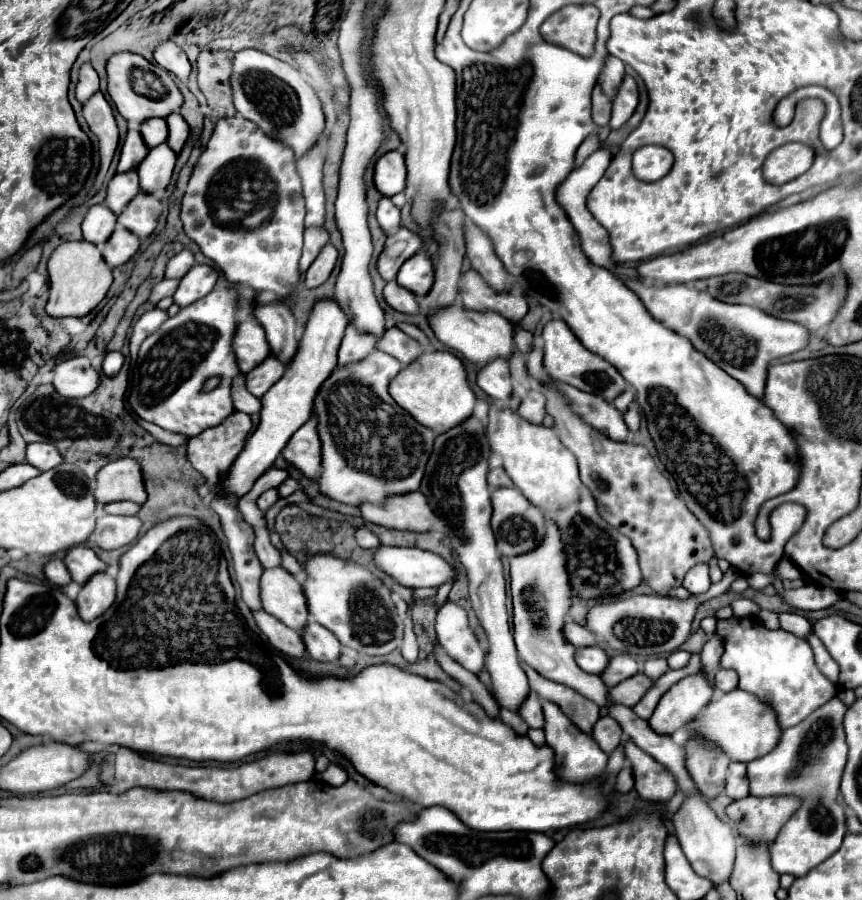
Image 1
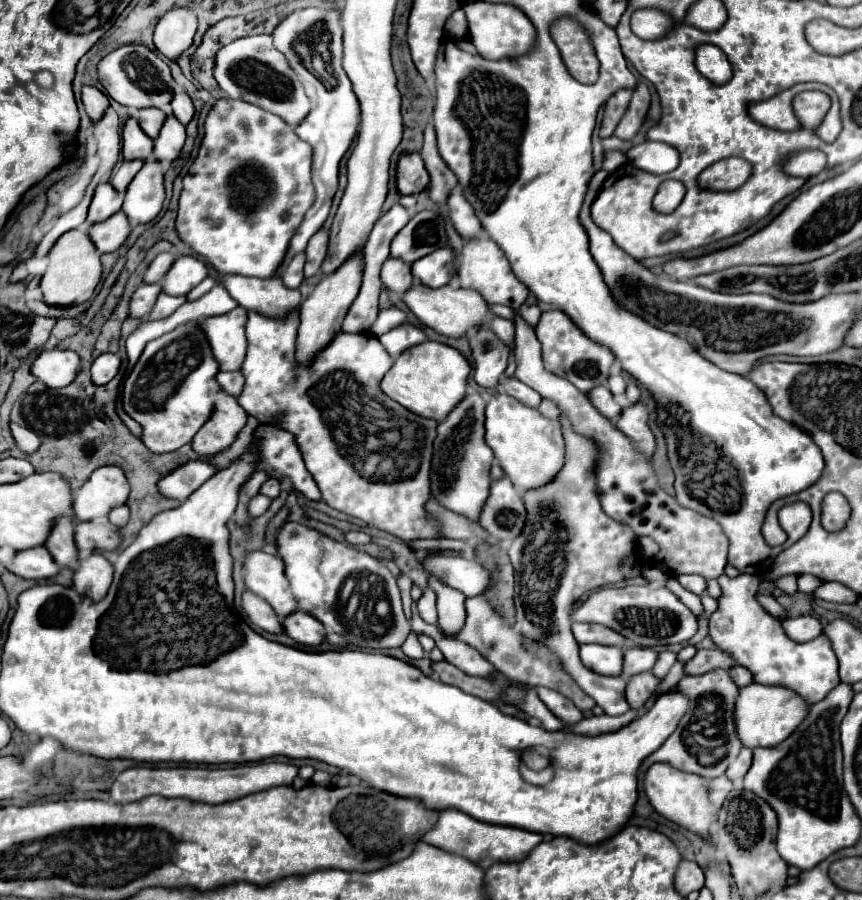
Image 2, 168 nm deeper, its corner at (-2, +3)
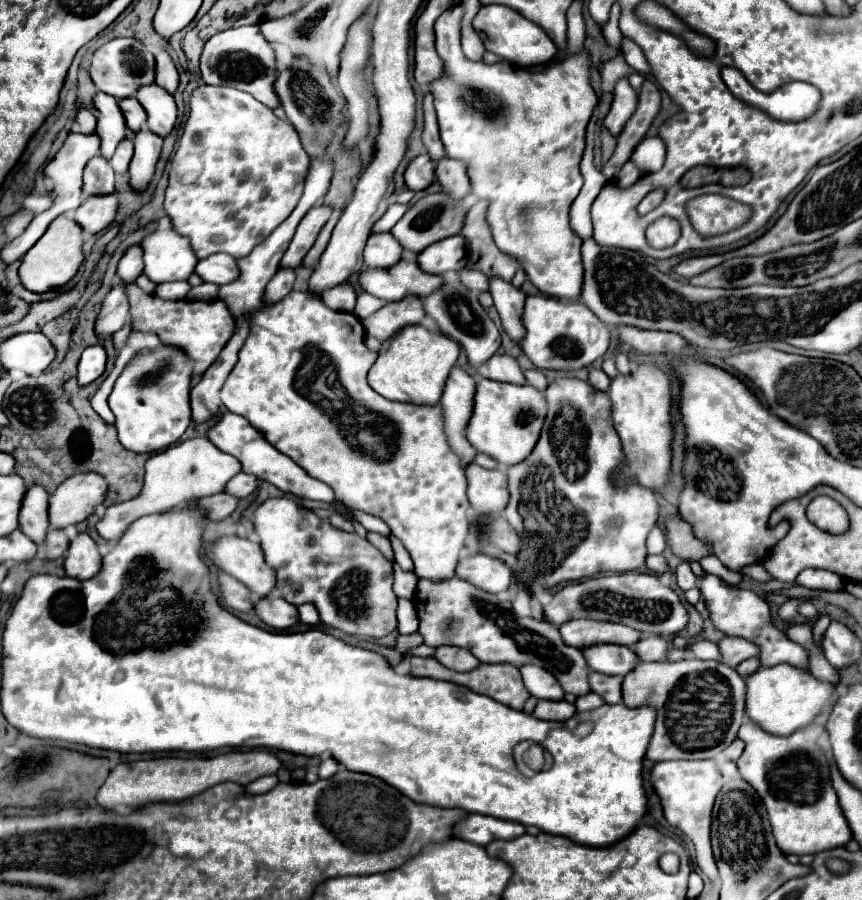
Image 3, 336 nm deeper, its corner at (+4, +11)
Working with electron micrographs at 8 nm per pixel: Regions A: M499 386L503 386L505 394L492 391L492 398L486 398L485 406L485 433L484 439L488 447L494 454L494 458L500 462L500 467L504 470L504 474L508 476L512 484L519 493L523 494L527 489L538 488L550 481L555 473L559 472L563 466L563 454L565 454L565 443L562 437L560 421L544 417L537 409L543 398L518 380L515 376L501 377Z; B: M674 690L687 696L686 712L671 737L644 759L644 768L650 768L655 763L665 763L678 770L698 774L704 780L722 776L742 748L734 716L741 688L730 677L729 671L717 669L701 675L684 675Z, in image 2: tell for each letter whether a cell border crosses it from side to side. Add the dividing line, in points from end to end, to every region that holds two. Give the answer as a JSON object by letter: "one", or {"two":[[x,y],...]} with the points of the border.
{"A":{"two":[[505,393],[521,401],[536,409]]},"B":"one"}

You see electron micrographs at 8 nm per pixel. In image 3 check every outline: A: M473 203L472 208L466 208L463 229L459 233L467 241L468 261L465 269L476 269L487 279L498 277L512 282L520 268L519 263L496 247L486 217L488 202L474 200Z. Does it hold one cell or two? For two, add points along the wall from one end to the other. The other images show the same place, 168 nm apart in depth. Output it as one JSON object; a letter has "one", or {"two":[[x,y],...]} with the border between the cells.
{"A":"one"}

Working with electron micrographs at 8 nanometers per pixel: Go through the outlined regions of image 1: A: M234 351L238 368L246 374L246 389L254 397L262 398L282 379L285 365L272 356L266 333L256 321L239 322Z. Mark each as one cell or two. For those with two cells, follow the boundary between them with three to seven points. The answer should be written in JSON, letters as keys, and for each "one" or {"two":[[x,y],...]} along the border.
{"A":{"two":[[271,354],[254,366],[247,374]]}}

